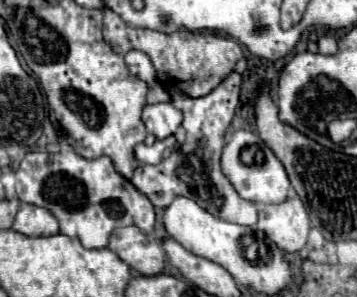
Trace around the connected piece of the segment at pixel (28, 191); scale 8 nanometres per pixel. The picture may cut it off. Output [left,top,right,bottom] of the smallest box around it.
[16,153,156,249]

